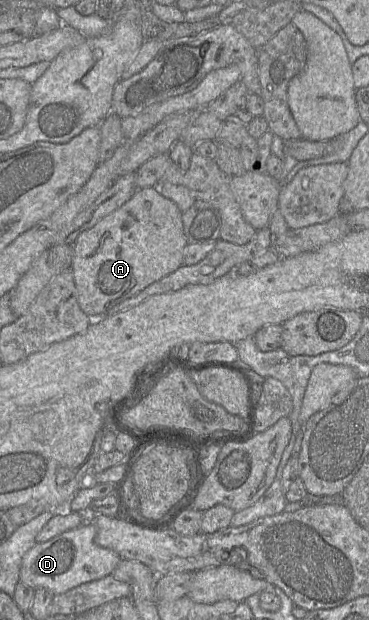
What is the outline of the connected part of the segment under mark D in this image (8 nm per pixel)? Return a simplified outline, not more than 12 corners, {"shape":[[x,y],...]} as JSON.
{"shape":[[81,524],[22,558],[19,581],[55,595],[112,574],[121,557]]}

